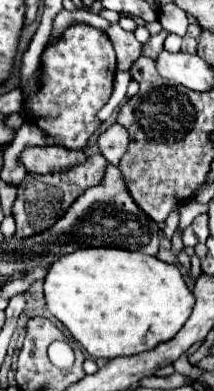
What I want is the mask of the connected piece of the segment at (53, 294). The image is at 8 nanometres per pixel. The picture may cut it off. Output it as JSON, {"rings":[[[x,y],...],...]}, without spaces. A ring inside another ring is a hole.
{"rings":[[[77,248],[49,268],[43,282],[49,312],[95,360],[133,356],[173,338],[193,308],[193,294],[179,268],[123,248]]]}

